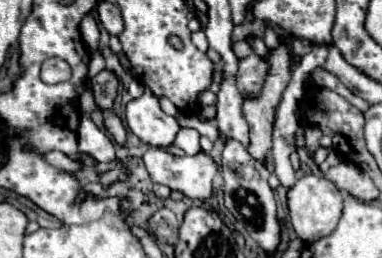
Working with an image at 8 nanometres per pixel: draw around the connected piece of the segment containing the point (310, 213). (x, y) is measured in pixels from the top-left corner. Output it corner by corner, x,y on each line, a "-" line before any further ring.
306,175
290,187
288,209
290,209
292,227
298,233
298,237
302,241
316,241
316,239
330,235
336,229
338,219
342,215
342,193
338,191
338,187
332,181
328,181
324,177

